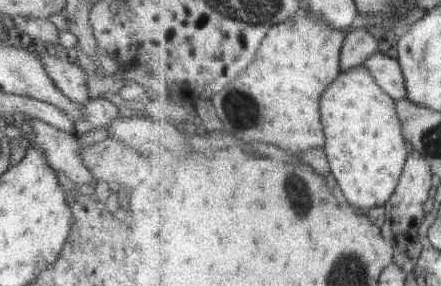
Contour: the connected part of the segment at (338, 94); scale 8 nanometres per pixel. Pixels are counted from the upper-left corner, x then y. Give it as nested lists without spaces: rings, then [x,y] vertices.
[[[366,65],[344,71],[341,77],[327,89],[322,100],[323,120],[329,136],[326,153],[329,152],[331,170],[353,206],[363,209],[385,206],[398,191],[407,164],[410,162],[409,140],[405,134],[403,118],[399,114],[398,100],[389,94]]]

